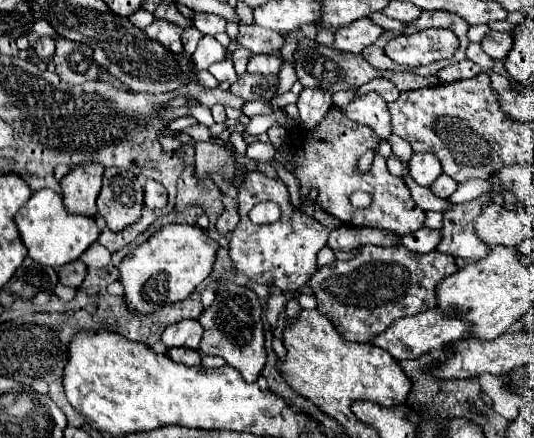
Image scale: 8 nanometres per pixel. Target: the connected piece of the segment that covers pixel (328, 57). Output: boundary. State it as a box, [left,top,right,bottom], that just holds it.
[293,39,439,91]

